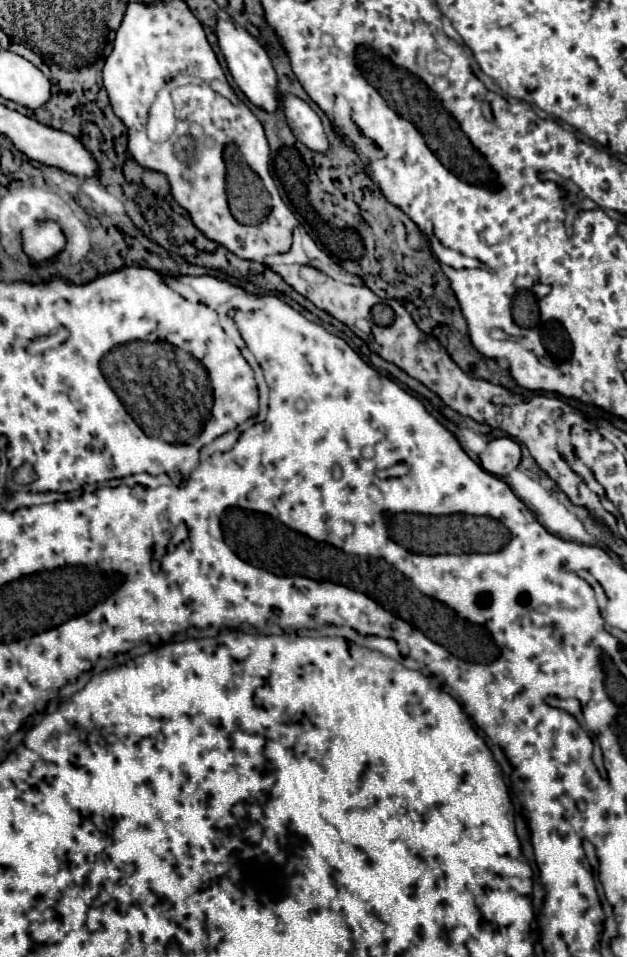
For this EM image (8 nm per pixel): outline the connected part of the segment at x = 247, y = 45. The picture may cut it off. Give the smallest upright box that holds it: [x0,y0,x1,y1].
[216,19,280,113]

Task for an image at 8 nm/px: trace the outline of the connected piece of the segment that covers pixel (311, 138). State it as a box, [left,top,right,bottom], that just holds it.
[282,95,330,153]

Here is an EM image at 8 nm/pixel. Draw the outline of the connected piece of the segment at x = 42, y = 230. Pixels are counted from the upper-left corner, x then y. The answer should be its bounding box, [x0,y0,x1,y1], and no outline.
[22,221,66,263]

